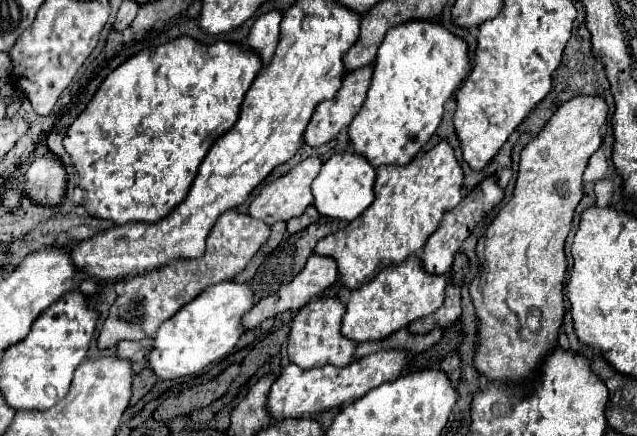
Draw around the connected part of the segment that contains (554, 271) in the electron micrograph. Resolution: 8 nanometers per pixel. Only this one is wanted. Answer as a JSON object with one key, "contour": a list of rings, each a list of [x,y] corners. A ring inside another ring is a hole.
{"contour":[[[574,96],[568,102],[564,102],[542,128],[542,132],[524,146],[514,194],[510,202],[504,208],[500,208],[498,216],[492,220],[484,236],[478,240],[476,256],[480,260],[480,266],[476,278],[472,278],[470,282],[470,296],[478,318],[474,366],[478,372],[486,374],[488,380],[524,384],[536,376],[544,356],[552,348],[556,348],[558,330],[564,318],[564,242],[570,232],[574,210],[584,196],[582,174],[588,166],[588,158],[600,148],[600,128],[606,122],[606,116],[608,106],[600,96]],[[532,312],[540,312],[538,330],[528,328],[528,318],[532,316]]]}

